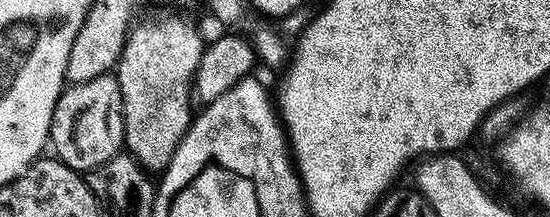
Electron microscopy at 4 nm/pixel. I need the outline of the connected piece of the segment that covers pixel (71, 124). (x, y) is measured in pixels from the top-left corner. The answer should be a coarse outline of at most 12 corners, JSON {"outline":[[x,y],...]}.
{"outline":[[117,74],[70,83],[48,143],[89,173],[123,150]]}

